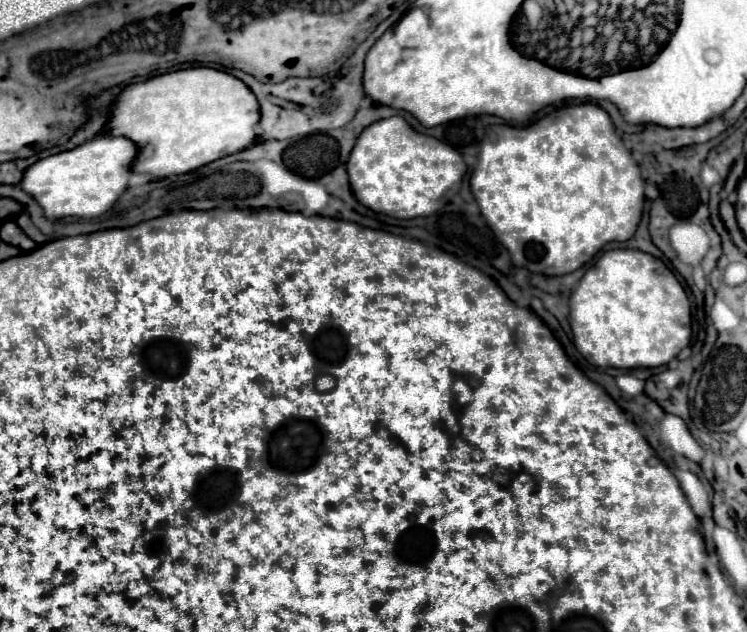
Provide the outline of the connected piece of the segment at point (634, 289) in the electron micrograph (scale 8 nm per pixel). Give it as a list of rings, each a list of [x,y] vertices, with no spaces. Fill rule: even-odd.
[[[617,248],[605,252],[571,296],[571,330],[583,358],[601,368],[655,368],[669,364],[691,338],[689,298],[673,272],[655,256]]]

